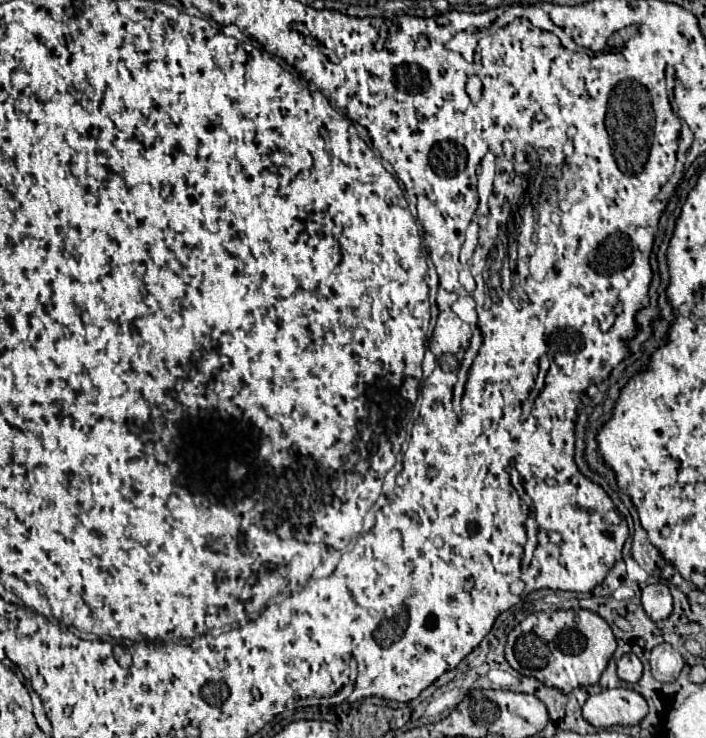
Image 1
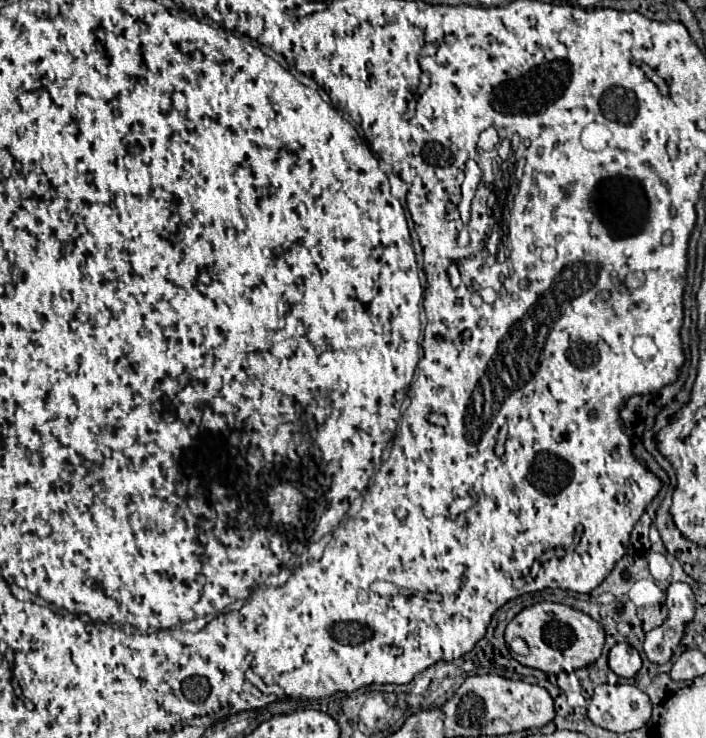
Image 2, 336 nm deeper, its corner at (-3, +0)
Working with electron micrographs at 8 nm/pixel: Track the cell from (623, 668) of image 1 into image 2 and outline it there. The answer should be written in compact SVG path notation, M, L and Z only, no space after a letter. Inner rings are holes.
M627 642L615 644L609 650L609 668L623 678L631 678L641 668L641 656L635 648L631 648Z

